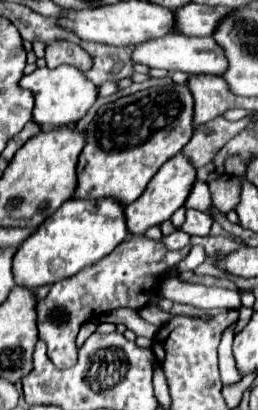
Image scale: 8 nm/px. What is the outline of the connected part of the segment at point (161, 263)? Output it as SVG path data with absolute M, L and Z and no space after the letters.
M130 236L122 244L118 244L114 252L98 260L98 264L82 268L82 272L60 280L58 284L52 284L50 294L36 306L40 340L46 342L50 360L54 360L58 368L70 368L78 354L76 334L84 322L94 320L108 310L140 310L150 304L158 288L158 276L162 276L162 272L184 260L188 252L190 246L172 252L160 240L148 240L146 236Z

